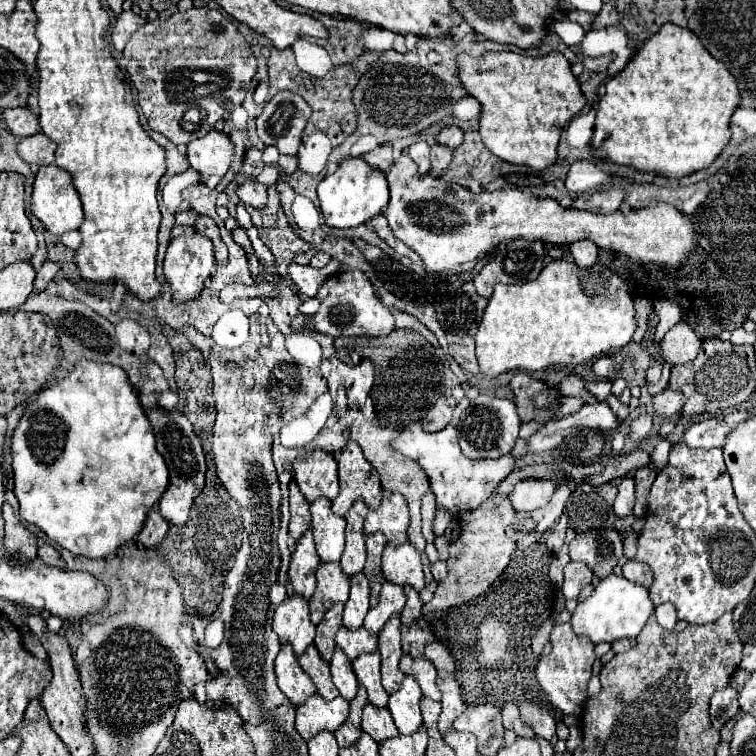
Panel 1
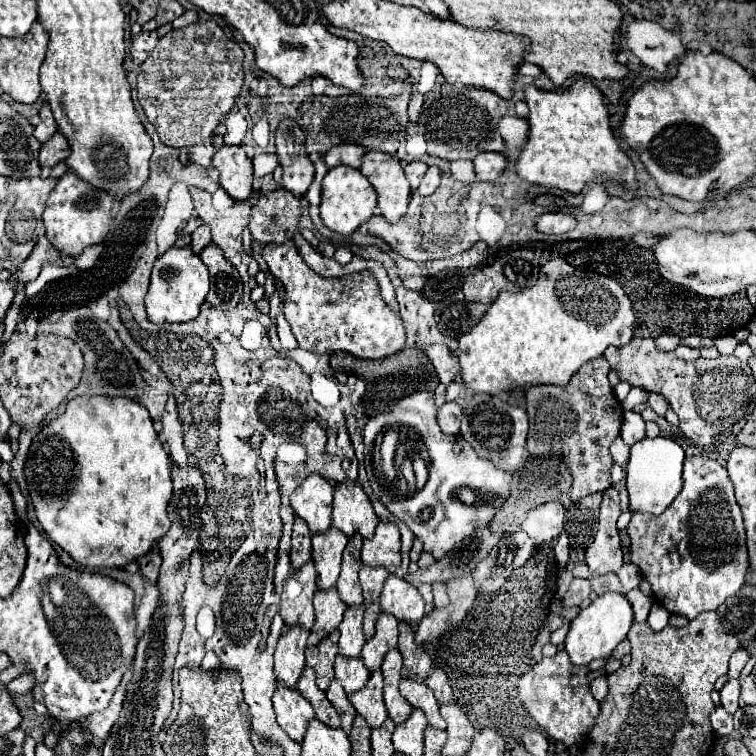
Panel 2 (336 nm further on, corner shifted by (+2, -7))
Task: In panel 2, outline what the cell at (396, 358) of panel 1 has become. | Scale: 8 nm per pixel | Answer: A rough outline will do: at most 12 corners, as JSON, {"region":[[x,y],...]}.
{"region":[[409,347],[379,361],[331,353],[333,371],[365,379],[367,417],[413,391],[435,391],[427,355]]}

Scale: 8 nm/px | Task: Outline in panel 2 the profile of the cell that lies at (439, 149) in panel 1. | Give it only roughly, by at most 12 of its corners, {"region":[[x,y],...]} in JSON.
{"region":[[429,167],[425,173],[419,193],[431,195],[439,187],[439,167]]}

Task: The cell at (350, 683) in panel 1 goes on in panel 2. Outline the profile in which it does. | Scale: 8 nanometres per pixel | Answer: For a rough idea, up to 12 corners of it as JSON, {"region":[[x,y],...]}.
{"region":[[337,679],[329,685],[327,699],[341,717],[341,729],[351,731],[355,709]]}

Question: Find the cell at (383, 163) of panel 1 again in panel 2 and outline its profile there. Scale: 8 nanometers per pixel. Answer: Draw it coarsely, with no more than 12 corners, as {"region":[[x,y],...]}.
{"region":[[339,145],[323,155],[329,169],[341,163],[359,169],[365,147]]}

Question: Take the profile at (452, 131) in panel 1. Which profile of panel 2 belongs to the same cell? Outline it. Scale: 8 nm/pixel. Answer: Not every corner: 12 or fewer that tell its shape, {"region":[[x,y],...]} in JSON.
{"region":[[479,153],[473,159],[479,181],[497,181],[507,159],[501,153]]}

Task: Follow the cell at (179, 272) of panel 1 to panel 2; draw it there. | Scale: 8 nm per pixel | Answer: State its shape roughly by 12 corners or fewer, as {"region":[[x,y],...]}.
{"region":[[169,247],[145,297],[153,323],[199,315],[209,271],[191,247]]}

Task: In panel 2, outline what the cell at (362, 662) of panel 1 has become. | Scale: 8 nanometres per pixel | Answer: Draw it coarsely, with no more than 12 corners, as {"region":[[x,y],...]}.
{"region":[[373,671],[361,691],[349,701],[369,727],[381,727],[387,719],[383,703],[383,675]]}

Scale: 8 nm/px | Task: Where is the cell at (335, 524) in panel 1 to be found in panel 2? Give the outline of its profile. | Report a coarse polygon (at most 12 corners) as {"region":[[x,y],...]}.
{"region":[[329,527],[313,535],[317,587],[339,579],[347,535]]}

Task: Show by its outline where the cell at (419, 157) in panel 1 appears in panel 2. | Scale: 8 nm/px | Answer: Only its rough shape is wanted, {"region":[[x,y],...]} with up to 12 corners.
{"region":[[411,161],[405,167],[411,191],[417,191],[427,165]]}

